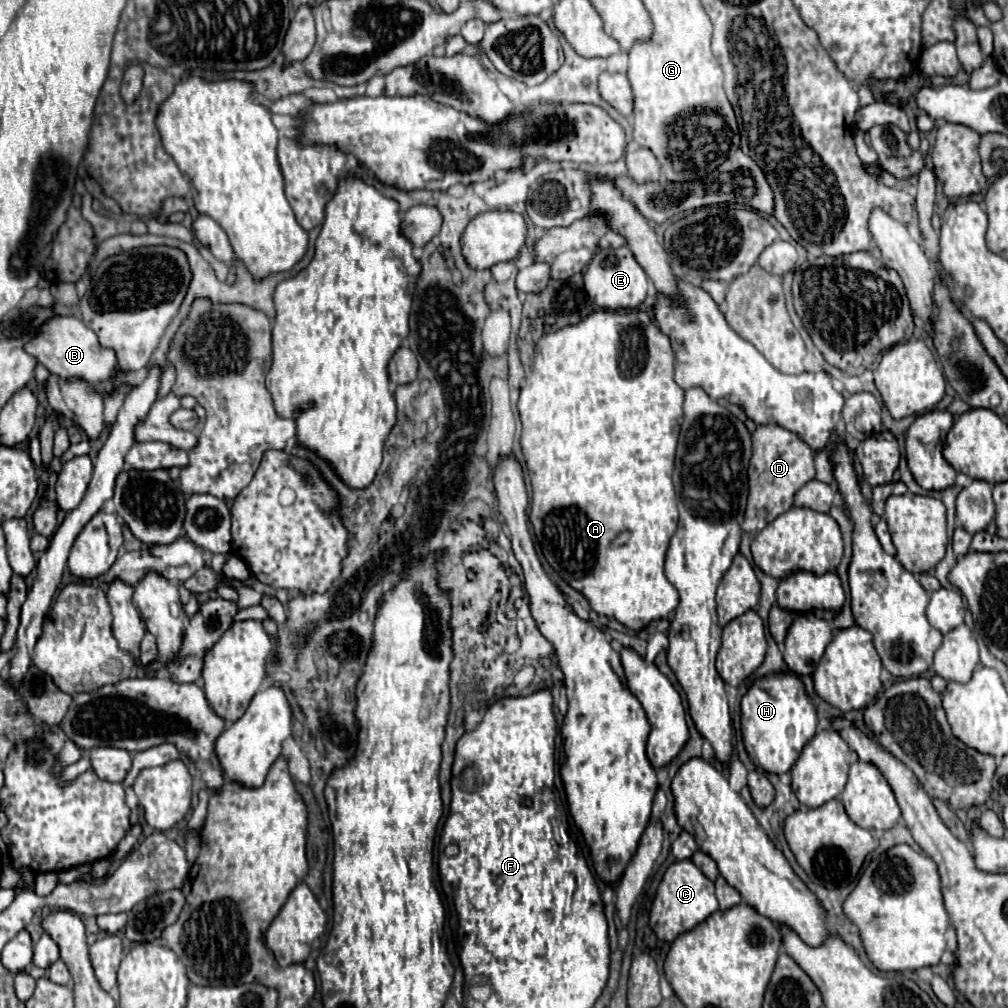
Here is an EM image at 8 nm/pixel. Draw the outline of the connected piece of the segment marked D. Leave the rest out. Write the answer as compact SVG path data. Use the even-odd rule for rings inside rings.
M758 425L752 433L754 453L748 467L748 507L742 523L742 531L758 533L776 515L782 515L792 507L794 493L814 479L814 451L792 431L780 425Z

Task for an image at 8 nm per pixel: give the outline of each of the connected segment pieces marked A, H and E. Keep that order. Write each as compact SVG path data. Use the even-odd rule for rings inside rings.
M596 311L576 325L568 325L554 333L542 335L542 339L536 343L532 375L526 379L526 385L522 385L520 399L518 399L518 413L522 421L520 443L532 483L530 523L534 527L534 535L540 543L540 549L546 561L550 563L550 567L572 589L580 591L598 615L612 617L632 631L642 631L652 621L666 619L678 605L678 591L664 575L664 557L670 539L676 533L676 523L678 523L672 469L674 469L676 441L682 423L682 403L684 403L684 391L674 381L674 351L670 347L670 339L658 329L652 317L644 311Z
M774 673L756 679L741 700L742 737L750 759L766 773L782 775L796 763L804 745L814 737L818 713L804 683L794 673Z
M630 247L600 249L584 273L584 289L592 303L606 309L636 309L648 291L648 277Z

